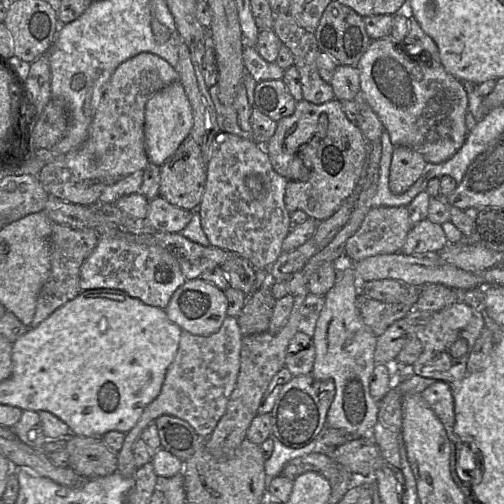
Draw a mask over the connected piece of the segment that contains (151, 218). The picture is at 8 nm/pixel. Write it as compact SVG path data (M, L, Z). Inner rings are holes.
M161 196L149 200L144 223L151 230L180 233L192 218L192 212L169 203Z

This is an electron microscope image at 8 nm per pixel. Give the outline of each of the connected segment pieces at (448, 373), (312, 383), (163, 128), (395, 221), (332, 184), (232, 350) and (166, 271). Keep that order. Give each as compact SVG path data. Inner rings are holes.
M461 300L433 314L425 326L415 326L417 337L423 344L423 351L412 365L416 375L433 378L447 383L463 379L472 349L485 327L484 314Z
M311 374L293 376L283 385L271 411L271 438L291 448L301 448L314 441L326 425L328 409L335 396L332 380L319 381Z
M175 81L156 92L148 100L145 110L145 148L150 163L161 166L172 156L190 135L193 122L192 108L180 81Z
M372 207L356 233L347 240L344 256L358 262L379 254L399 253L411 228L407 207Z
M335 98L322 104L298 101L292 115L277 121L276 131L264 148L273 169L287 180L285 206L289 213L302 210L317 222L331 217L344 201L354 197L368 166L369 142L359 127L347 118L341 101ZM301 146L310 175L307 180L292 181L294 155L299 155Z
M230 315L225 317L220 329L210 335L196 335L187 330L182 330L178 350L173 361L168 366L159 395L145 407L135 426L125 433L123 445L117 452L118 472L123 476L134 476L138 468L133 454L134 442L140 437L142 430L150 422L155 422L161 415L168 414L186 420L203 438L208 437L213 432L218 421L226 411L228 400L236 385L240 370L242 336L237 317Z
M99 236L98 243L80 267L81 290L115 288L144 303L165 309L174 291L185 282L175 257L166 249L141 245L118 236Z

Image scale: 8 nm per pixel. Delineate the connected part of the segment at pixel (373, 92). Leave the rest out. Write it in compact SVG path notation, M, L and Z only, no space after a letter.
M391 37L372 40L356 65L360 73L360 90L377 114L392 144L420 153L427 163L439 164L450 159L464 144L469 130L466 126L468 95L463 83L449 74L441 63L423 64L409 58Z

